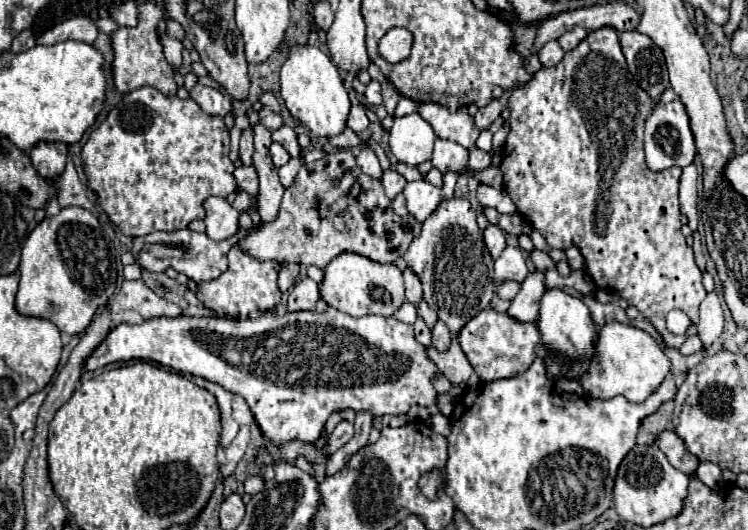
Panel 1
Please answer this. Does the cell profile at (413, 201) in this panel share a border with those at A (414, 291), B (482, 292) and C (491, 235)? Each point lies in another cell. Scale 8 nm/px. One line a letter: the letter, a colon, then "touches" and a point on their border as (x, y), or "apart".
A: apart
B: touches (432, 212)
C: apart

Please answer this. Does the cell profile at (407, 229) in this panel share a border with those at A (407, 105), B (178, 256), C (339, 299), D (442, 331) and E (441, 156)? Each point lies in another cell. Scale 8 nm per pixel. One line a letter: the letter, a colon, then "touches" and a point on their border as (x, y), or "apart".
A: apart
B: touches (242, 236)
C: touches (361, 256)
D: apart
E: apart

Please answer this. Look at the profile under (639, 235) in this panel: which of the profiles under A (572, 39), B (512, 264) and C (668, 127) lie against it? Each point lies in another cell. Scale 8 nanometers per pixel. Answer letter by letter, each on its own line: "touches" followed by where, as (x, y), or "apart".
A: touches (578, 44)
B: apart
C: touches (644, 150)

